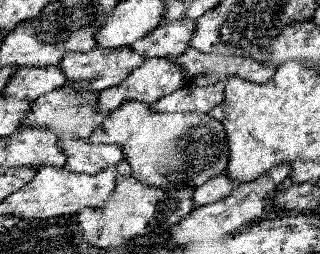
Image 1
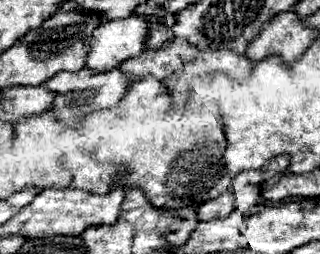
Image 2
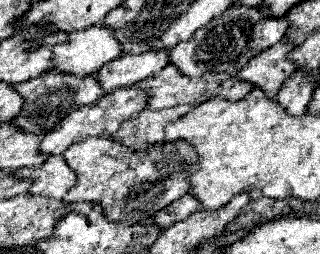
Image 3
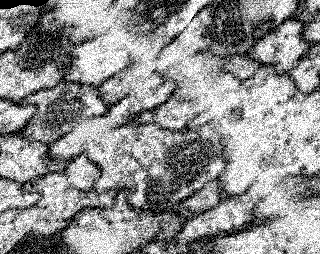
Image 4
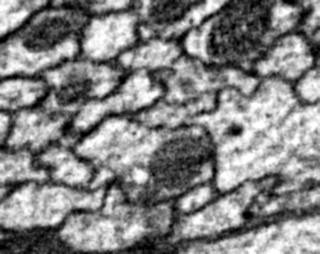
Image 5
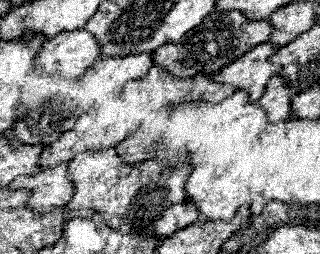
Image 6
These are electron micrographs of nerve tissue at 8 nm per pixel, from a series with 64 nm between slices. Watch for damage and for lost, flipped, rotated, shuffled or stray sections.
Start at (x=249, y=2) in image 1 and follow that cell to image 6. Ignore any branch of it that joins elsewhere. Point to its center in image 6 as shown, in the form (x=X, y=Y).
(x=221, y=38)

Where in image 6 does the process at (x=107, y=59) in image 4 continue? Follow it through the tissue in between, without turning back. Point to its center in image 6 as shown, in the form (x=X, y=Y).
(x=70, y=53)

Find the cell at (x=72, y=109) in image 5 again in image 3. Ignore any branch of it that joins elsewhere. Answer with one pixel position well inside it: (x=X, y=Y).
(x=50, y=97)

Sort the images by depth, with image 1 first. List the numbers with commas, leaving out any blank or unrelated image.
1, 2, 5, 4, 3, 6

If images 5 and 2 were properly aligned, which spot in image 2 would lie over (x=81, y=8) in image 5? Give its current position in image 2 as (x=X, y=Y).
(x=78, y=22)

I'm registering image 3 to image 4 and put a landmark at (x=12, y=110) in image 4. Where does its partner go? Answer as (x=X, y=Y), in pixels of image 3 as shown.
(x=15, y=92)

